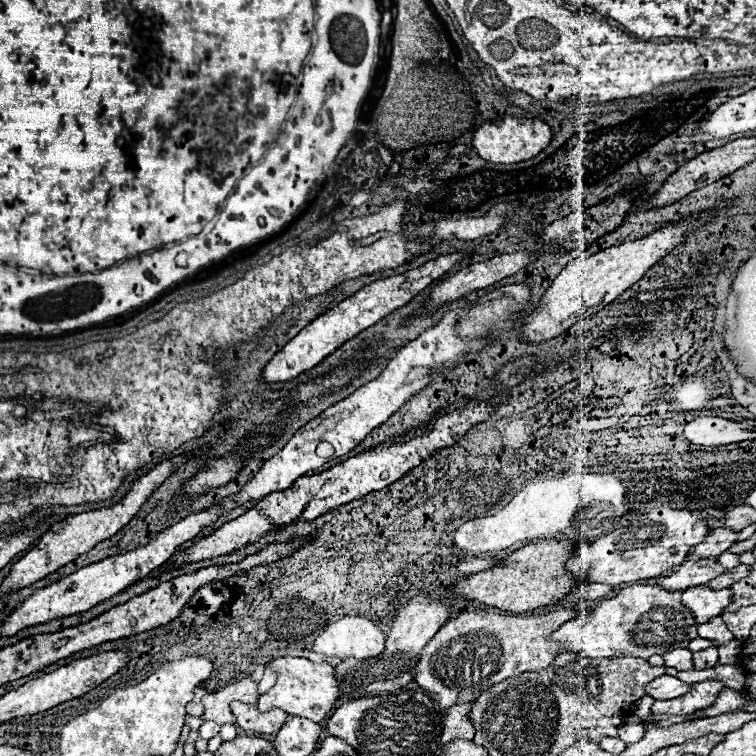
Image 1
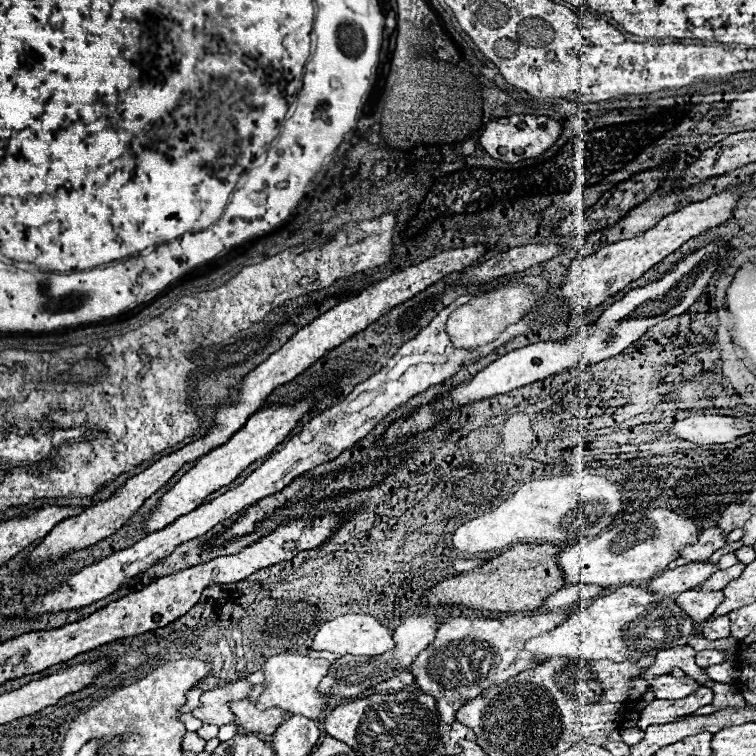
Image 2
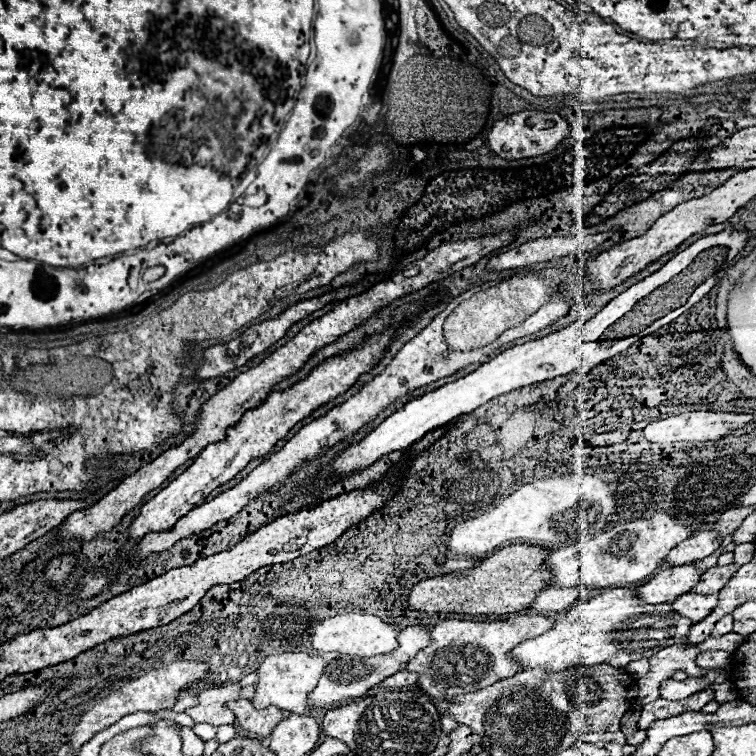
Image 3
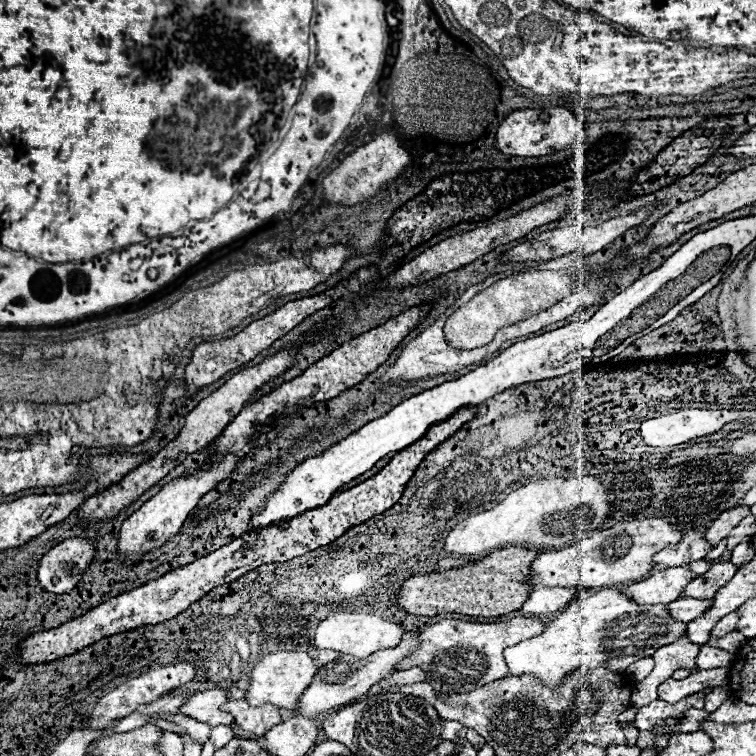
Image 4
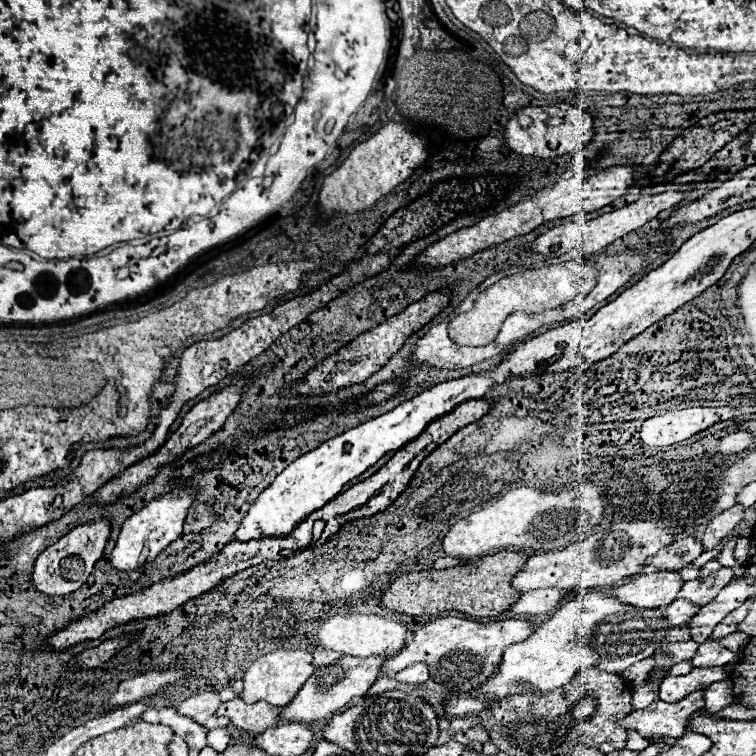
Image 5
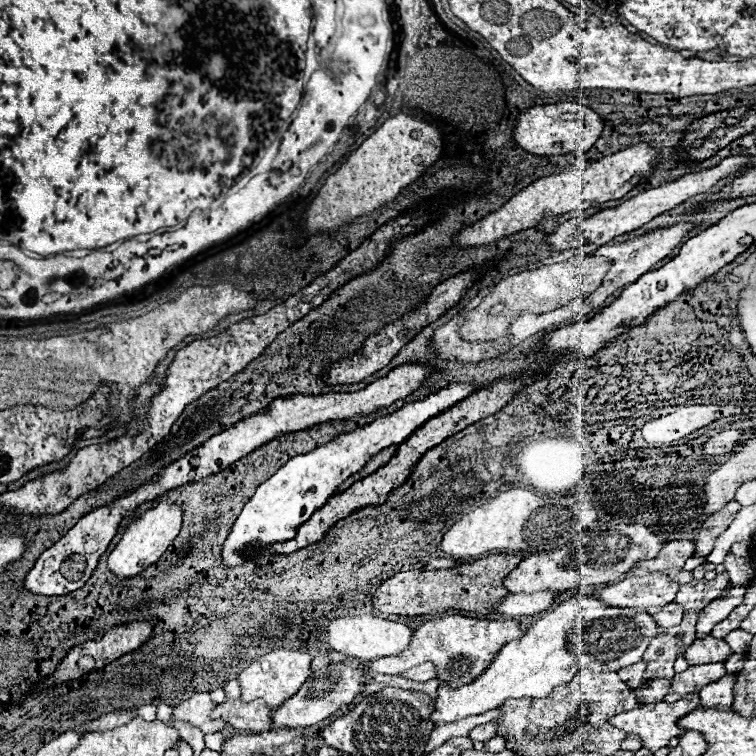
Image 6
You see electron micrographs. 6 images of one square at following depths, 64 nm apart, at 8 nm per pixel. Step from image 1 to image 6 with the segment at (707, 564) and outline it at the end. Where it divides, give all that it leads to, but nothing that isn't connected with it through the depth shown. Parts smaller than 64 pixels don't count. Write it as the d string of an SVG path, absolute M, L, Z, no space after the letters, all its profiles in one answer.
M656 572L646 576L628 576L618 584L594 592L592 596L612 608L634 608L656 614L664 608L664 604L674 602L678 588L678 582L672 582L666 574Z

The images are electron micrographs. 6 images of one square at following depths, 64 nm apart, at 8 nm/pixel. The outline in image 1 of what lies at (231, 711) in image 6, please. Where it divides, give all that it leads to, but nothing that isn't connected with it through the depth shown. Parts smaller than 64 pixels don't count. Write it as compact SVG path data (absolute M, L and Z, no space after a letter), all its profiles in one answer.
M232 702L230 704L234 716L238 718L238 726L246 732L260 732L260 734L276 734L280 726L288 720L288 714L280 708L272 708L268 712L260 712L256 704L244 704L244 702Z

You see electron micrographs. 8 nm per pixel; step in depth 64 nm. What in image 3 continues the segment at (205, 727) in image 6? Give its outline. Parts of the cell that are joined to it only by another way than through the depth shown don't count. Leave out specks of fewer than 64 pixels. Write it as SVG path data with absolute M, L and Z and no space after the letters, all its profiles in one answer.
M228 684L222 688L208 688L198 694L198 706L186 708L184 712L196 722L208 722L212 726L234 724L234 714L226 710L226 702L240 698L240 684Z

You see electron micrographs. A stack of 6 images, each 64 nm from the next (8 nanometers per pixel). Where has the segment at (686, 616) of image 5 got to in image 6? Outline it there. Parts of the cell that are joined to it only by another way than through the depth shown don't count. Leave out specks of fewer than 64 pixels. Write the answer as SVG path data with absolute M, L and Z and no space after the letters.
M670 602L668 606L664 606L658 614L654 614L654 620L658 624L658 630L664 632L672 626L678 626L682 622L682 616L684 616L684 610L682 606L678 606L676 602Z

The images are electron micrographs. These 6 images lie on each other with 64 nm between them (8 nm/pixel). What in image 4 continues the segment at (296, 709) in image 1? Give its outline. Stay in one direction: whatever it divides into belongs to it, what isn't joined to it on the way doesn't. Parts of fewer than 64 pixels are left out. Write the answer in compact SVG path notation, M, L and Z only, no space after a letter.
M272 652L264 656L250 672L250 684L246 690L246 702L250 706L260 706L260 704L274 704L278 708L286 710L296 710L296 704L300 700L300 694L308 688L312 678L316 676L318 666L314 660L308 656L308 652Z

